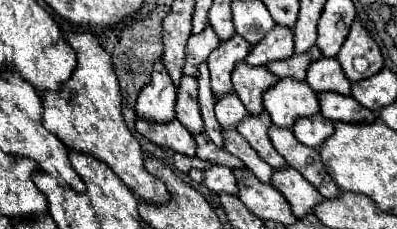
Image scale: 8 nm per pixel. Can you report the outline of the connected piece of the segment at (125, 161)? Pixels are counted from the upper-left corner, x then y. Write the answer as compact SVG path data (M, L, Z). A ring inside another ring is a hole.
M75 33L69 39L77 53L77 71L63 83L61 91L41 93L43 97L43 125L57 135L67 149L97 157L107 163L113 173L145 203L167 203L171 193L167 187L145 169L141 145L131 135L121 113L121 91L111 65L111 55L99 45L91 33Z

